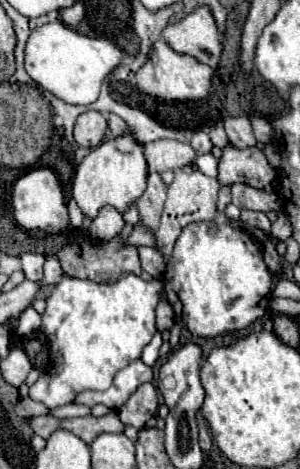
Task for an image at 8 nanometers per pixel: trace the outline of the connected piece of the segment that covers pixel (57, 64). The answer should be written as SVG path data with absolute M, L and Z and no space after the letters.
M48 23L38 27L26 45L26 71L46 91L70 105L90 105L98 99L102 81L122 65L124 49L104 37L78 35L64 23Z

